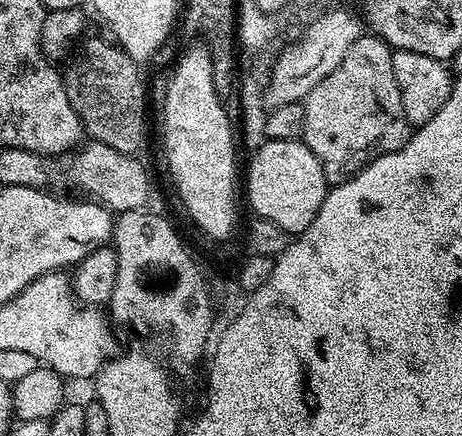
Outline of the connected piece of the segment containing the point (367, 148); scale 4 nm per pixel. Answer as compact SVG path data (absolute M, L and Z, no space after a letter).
M363 35L348 47L344 59L340 59L340 67L332 71L312 91L306 100L302 102L304 107L304 131L301 140L320 159L320 167L324 171L327 182L331 186L344 183L352 179L364 167L368 167L376 159L388 155L392 151L400 151L409 141L412 126L404 115L404 107L400 107L400 87L396 87L396 75L392 75L392 55L387 41L373 35Z

